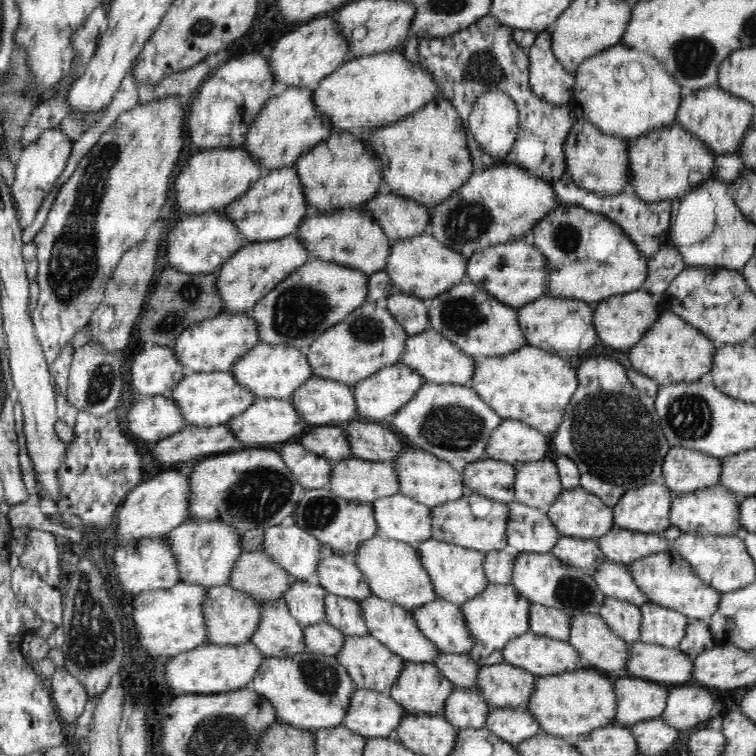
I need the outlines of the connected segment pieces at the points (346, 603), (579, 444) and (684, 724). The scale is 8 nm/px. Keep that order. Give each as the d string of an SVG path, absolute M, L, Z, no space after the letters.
M328 593L325 596L325 612L325 620L340 630L342 635L357 637L368 634L359 601Z
M589 358L577 368L577 389L566 405L562 422L550 443L558 452L571 458L580 471L580 484L589 493L599 496L612 508L629 490L661 481L661 466L670 450L655 409L655 398L634 388L622 364L608 358Z
M697 683L684 684L669 690L666 710L661 718L676 730L703 727L711 716L714 696Z

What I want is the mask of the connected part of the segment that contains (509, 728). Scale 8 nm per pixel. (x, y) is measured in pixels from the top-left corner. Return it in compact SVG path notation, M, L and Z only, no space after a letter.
M492 707L485 727L504 742L514 746L540 732L536 718L526 708Z

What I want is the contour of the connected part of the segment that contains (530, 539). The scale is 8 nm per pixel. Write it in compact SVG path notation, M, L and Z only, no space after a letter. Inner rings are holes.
M510 501L506 523L508 549L517 553L548 553L560 538L557 528L543 510Z

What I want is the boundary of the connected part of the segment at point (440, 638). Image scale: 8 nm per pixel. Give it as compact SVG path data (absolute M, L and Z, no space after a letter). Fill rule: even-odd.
M436 598L412 613L418 630L440 653L466 654L474 648L460 604Z

